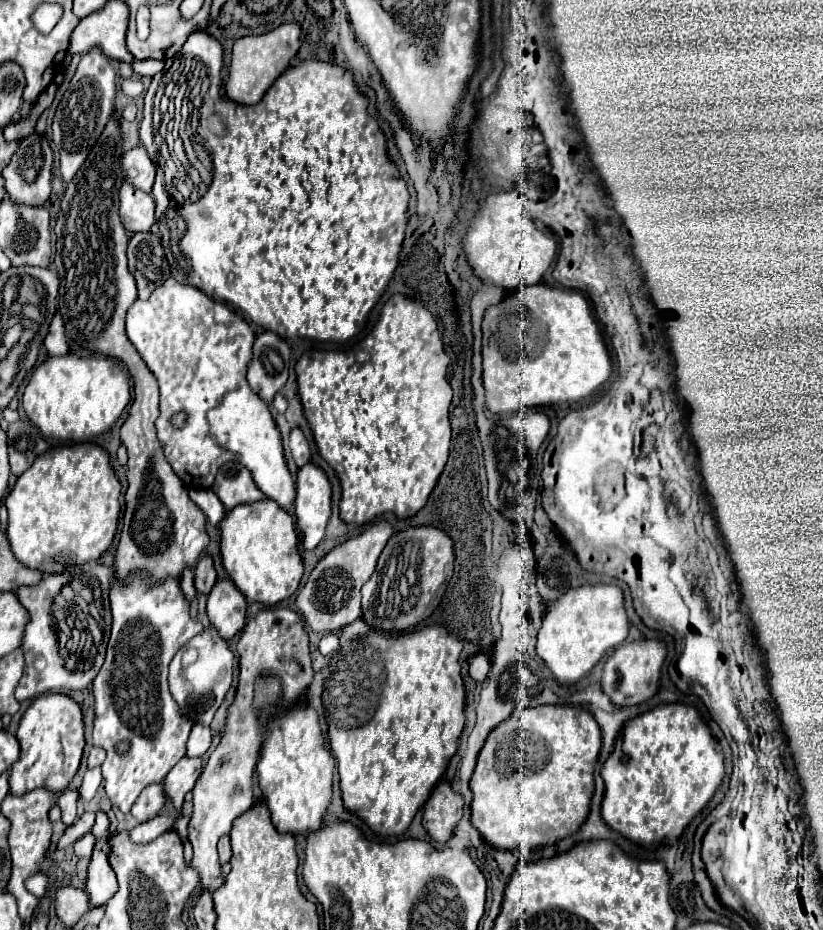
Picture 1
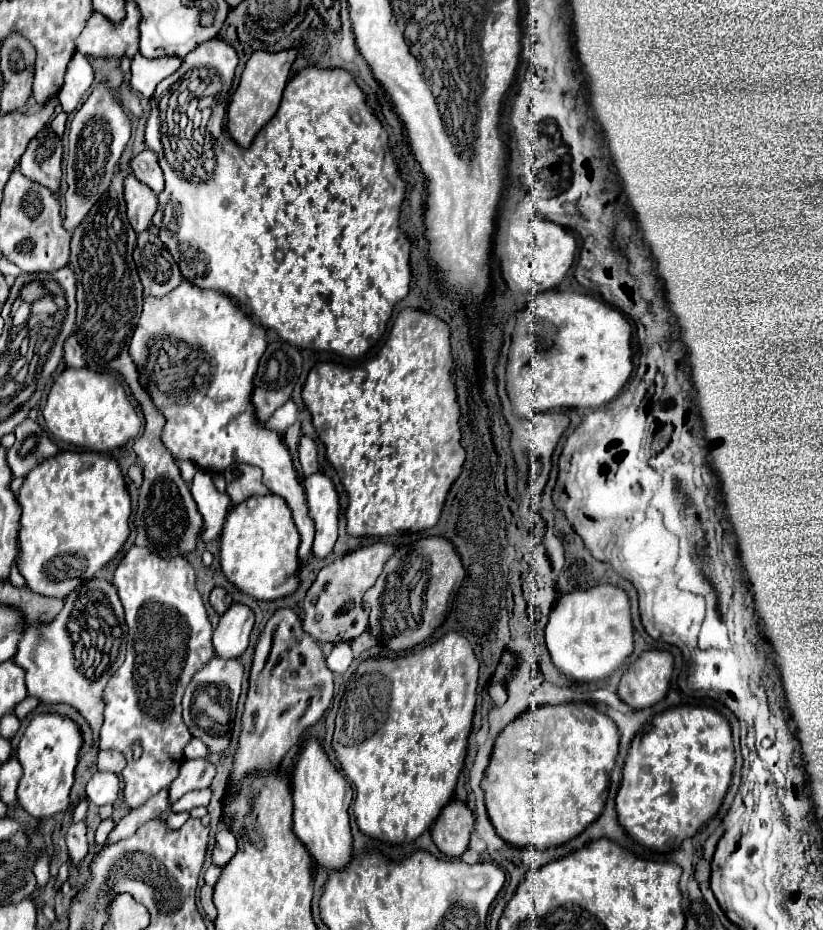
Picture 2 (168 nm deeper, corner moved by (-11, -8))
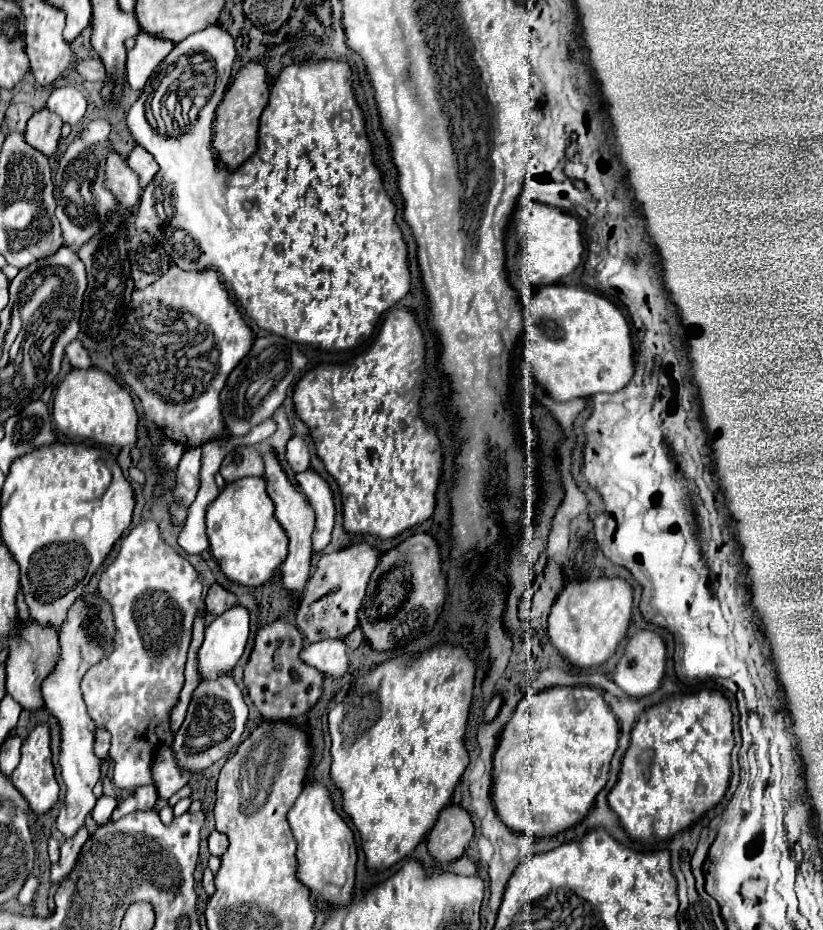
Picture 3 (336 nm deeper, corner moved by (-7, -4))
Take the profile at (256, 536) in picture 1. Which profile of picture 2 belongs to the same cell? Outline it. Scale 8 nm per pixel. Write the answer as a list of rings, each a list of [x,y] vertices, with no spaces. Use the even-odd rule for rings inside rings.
[[[273,493],[251,497],[231,507],[221,531],[221,567],[225,577],[243,593],[275,601],[293,595],[299,587],[299,531],[291,519],[291,511],[281,497]]]

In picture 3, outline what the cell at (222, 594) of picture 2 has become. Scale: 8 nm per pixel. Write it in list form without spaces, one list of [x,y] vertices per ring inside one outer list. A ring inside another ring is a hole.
[[[215,583],[215,585],[209,589],[207,597],[205,597],[205,605],[207,605],[207,611],[209,611],[209,613],[221,615],[221,613],[225,613],[227,609],[231,609],[231,607],[237,605],[237,597],[235,597],[231,591],[227,591],[225,587],[221,587],[219,583]]]

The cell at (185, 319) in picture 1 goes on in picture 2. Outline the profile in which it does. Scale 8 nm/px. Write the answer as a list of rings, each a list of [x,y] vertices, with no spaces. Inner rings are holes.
[[[183,281],[177,289],[167,293],[165,297],[145,297],[145,305],[135,327],[129,353],[141,373],[141,385],[153,397],[157,409],[165,415],[167,423],[163,429],[163,443],[171,451],[177,461],[193,461],[199,469],[209,473],[223,473],[231,463],[251,463],[263,471],[263,481],[267,489],[279,497],[283,497],[293,511],[293,521],[301,535],[299,557],[305,561],[311,553],[313,543],[313,521],[309,521],[307,499],[301,483],[297,481],[291,453],[283,441],[283,437],[267,429],[265,423],[257,421],[255,405],[253,405],[253,379],[257,373],[259,359],[263,357],[267,347],[265,329],[251,321],[229,297],[217,291],[197,289],[189,281]],[[173,339],[189,345],[189,351],[173,351],[163,365],[163,341]]]

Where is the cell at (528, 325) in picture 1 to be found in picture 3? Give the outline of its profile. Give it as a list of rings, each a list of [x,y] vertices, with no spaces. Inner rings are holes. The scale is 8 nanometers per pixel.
[[[547,285],[541,287],[535,297],[527,301],[525,319],[527,327],[523,333],[523,341],[527,343],[531,374],[553,399],[569,401],[577,397],[593,397],[597,393],[615,393],[631,381],[635,373],[631,329],[623,313],[607,297],[583,287]]]

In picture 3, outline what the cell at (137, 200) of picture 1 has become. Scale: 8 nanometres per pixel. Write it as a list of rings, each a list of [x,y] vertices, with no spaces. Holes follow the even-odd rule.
[[[115,151],[109,153],[105,163],[105,187],[123,207],[135,207],[139,203],[141,187],[137,185],[137,177],[129,169],[127,161]]]

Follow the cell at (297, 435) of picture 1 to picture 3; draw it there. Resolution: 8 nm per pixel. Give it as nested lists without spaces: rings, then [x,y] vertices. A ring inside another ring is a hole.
[[[293,435],[287,441],[287,453],[285,453],[285,457],[287,457],[287,461],[289,461],[289,465],[291,465],[291,469],[295,473],[309,469],[309,447],[303,441],[303,437]]]

